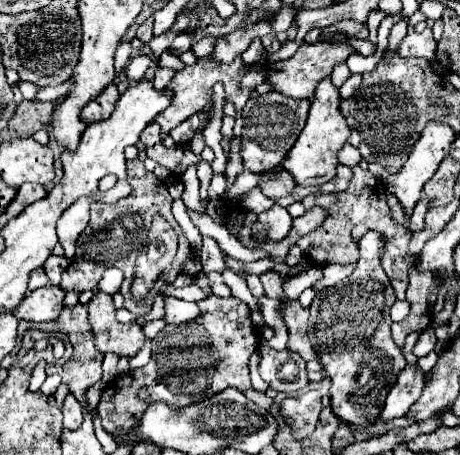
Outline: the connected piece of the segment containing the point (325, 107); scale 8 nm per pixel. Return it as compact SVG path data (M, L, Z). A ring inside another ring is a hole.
M328 76L318 84L312 106L310 106L310 112L308 112L308 122L306 122L304 130L300 132L296 144L292 146L292 150L288 152L288 156L282 162L284 170L288 174L292 174L296 184L300 184L300 186L320 186L320 184L324 184L324 182L328 182L336 176L338 150L346 144L346 140L350 136L350 128L348 128L344 116L340 114L338 106L340 106L340 92Z

